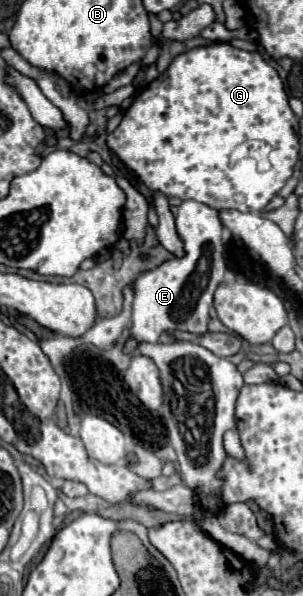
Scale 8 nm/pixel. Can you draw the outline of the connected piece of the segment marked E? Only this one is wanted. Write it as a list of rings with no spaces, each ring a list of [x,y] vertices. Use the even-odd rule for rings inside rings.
[[[185,200],[179,206],[175,224],[185,254],[181,258],[165,260],[161,266],[141,274],[139,280],[135,280],[135,300],[131,316],[133,326],[131,340],[125,344],[125,352],[133,352],[139,342],[157,342],[161,332],[167,330],[207,334],[213,294],[227,274],[225,246],[221,242],[223,226],[219,222],[217,210],[195,200]]]

